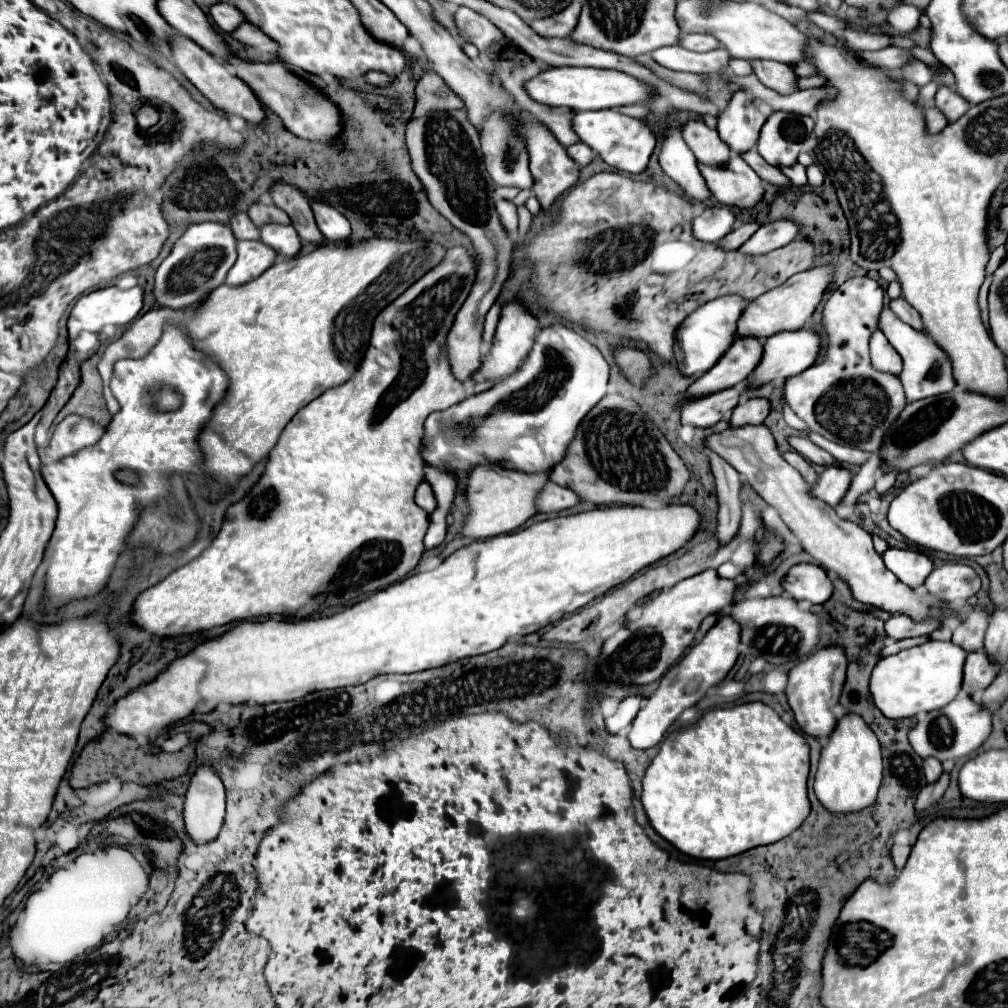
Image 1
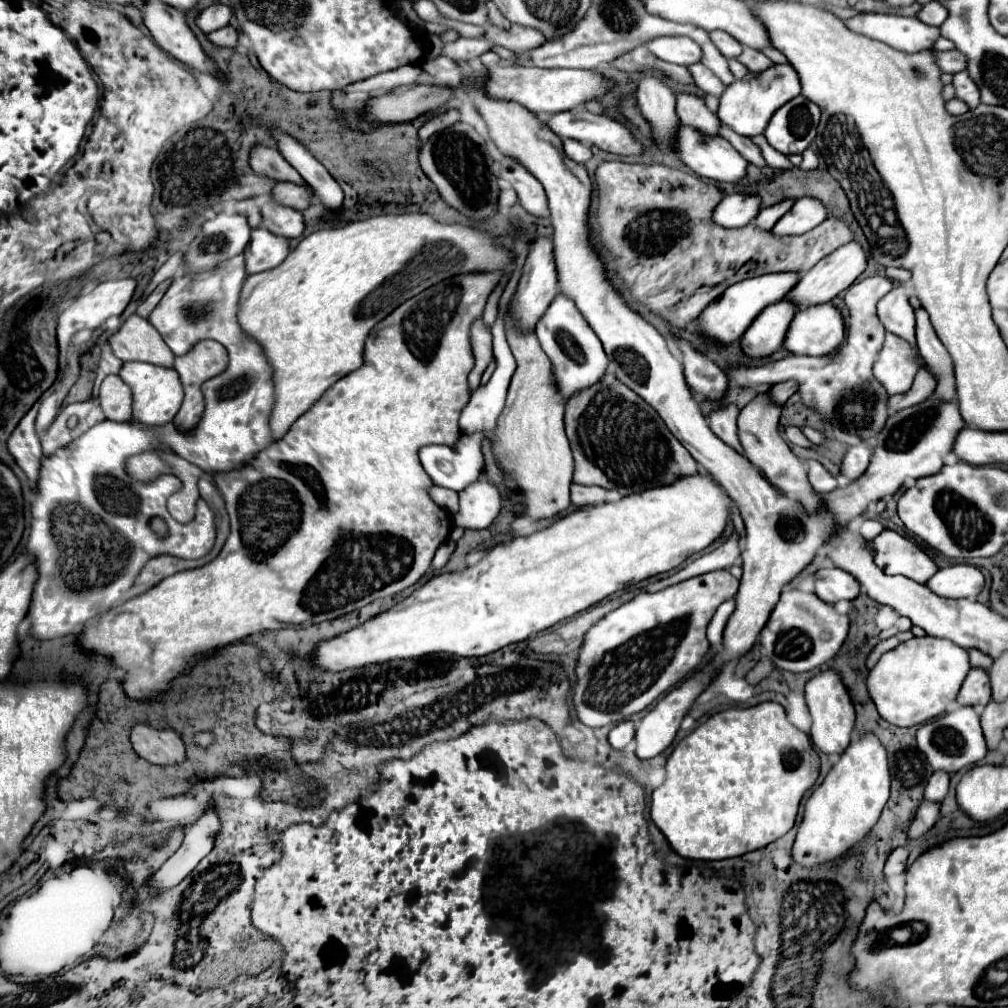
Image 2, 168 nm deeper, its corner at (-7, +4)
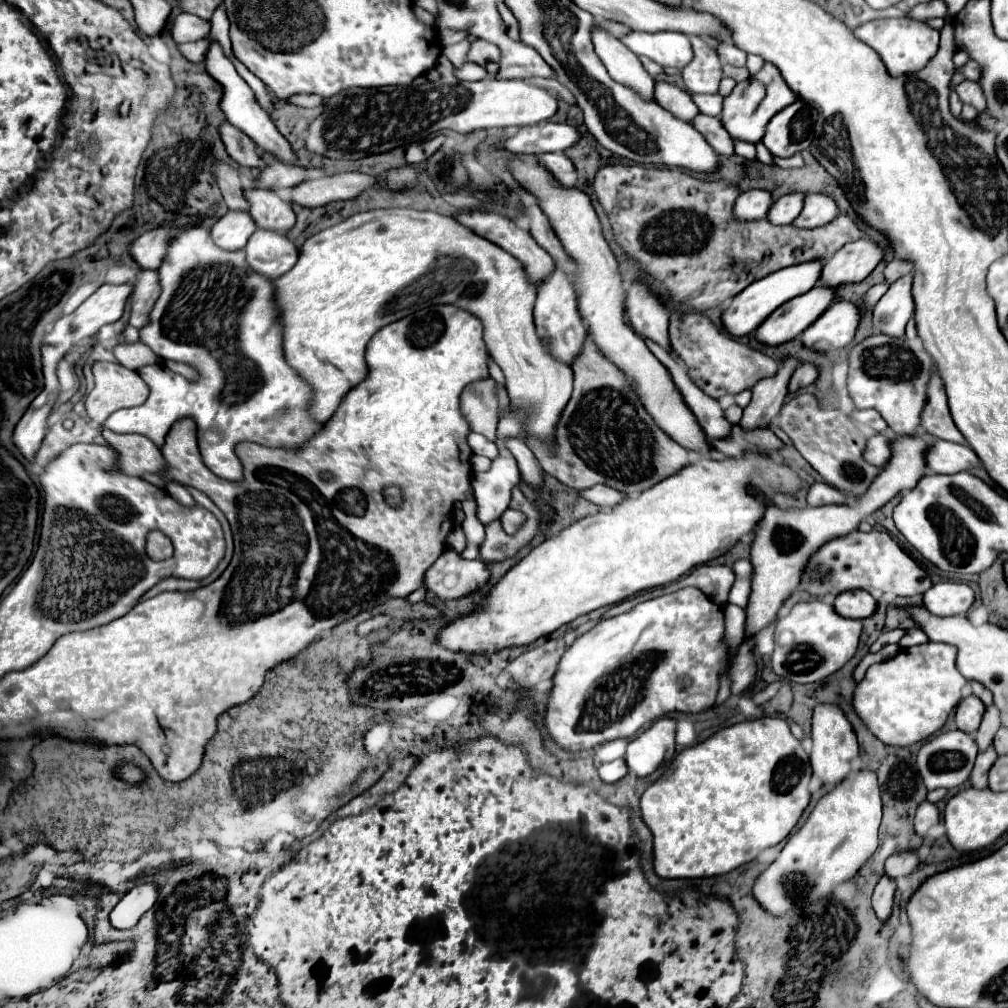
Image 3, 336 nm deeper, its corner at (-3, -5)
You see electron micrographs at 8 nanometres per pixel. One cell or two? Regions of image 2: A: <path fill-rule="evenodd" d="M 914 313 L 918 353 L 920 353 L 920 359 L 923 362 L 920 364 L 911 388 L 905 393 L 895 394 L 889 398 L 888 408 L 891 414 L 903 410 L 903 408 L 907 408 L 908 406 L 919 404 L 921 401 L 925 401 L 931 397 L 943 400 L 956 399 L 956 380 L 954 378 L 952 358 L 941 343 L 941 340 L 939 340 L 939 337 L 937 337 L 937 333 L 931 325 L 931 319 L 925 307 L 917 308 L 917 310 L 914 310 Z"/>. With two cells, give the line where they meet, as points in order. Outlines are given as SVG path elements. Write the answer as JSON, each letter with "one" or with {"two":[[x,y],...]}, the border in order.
{"A":{"two":[[923,361],[938,381],[932,394],[933,396]]}}

